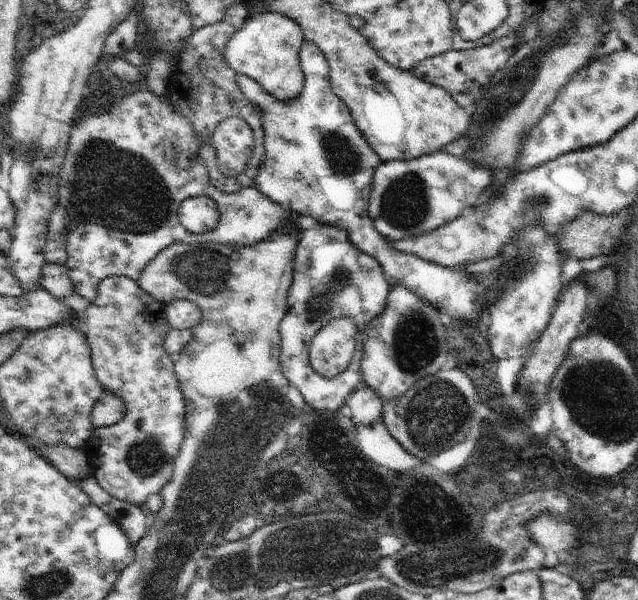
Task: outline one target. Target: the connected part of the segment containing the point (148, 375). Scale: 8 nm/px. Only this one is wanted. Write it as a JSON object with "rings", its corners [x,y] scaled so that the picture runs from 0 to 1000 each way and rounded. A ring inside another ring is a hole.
{"rings":[[[174,460],[158,468],[152,480],[152,492],[139,503],[139,510],[133,515],[132,523],[127,527],[130,552],[141,578],[144,610],[152,623],[152,632],[157,635],[157,640],[165,653],[171,653],[176,660],[191,663],[197,678],[194,693],[183,705],[144,715],[132,745],[133,758],[136,758],[136,767],[144,790],[150,795],[154,807],[163,817],[171,820],[171,825],[193,835],[201,835],[202,838],[219,845],[226,845],[226,838],[230,835],[230,828],[234,828],[234,825],[240,825],[240,822],[251,822],[259,808],[268,802],[274,763],[284,748],[290,717],[293,715],[292,668],[273,617],[274,595],[268,595],[257,580],[260,558],[263,557],[263,552],[270,548],[259,517],[259,505],[243,498],[235,488],[224,485],[224,482],[215,475],[212,467],[207,467],[199,460]]]}

